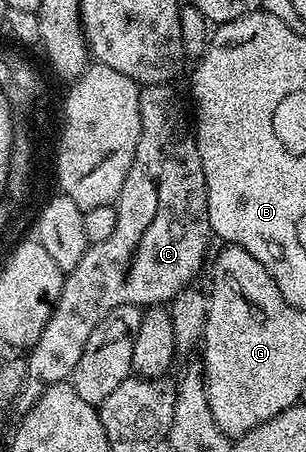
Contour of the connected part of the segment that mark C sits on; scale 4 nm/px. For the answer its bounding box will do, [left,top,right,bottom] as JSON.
[16,83,210,413]

